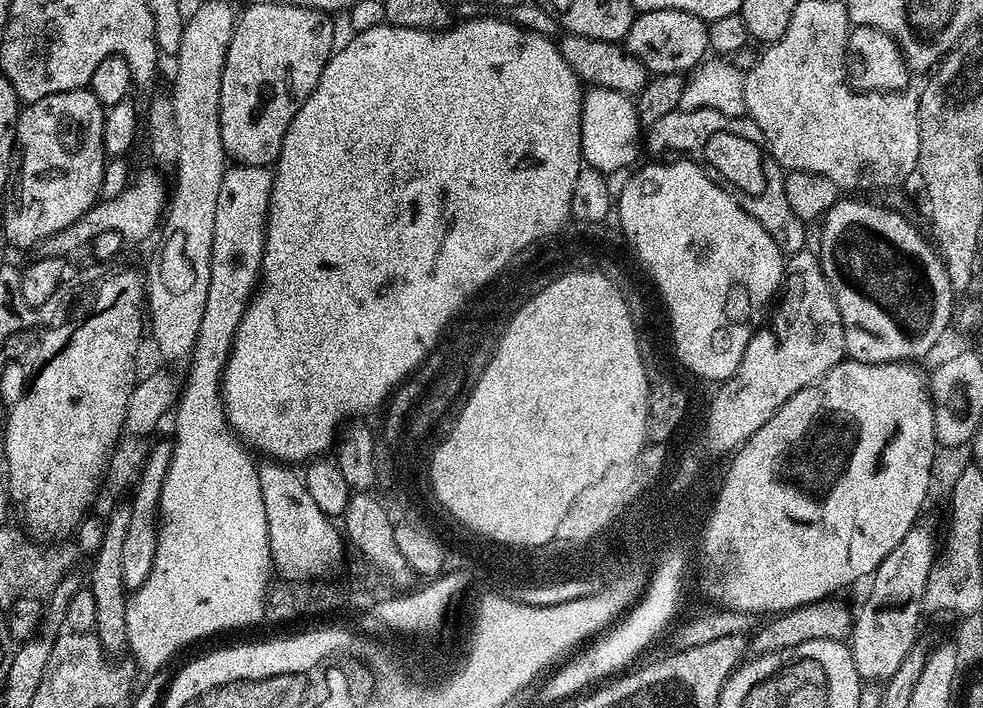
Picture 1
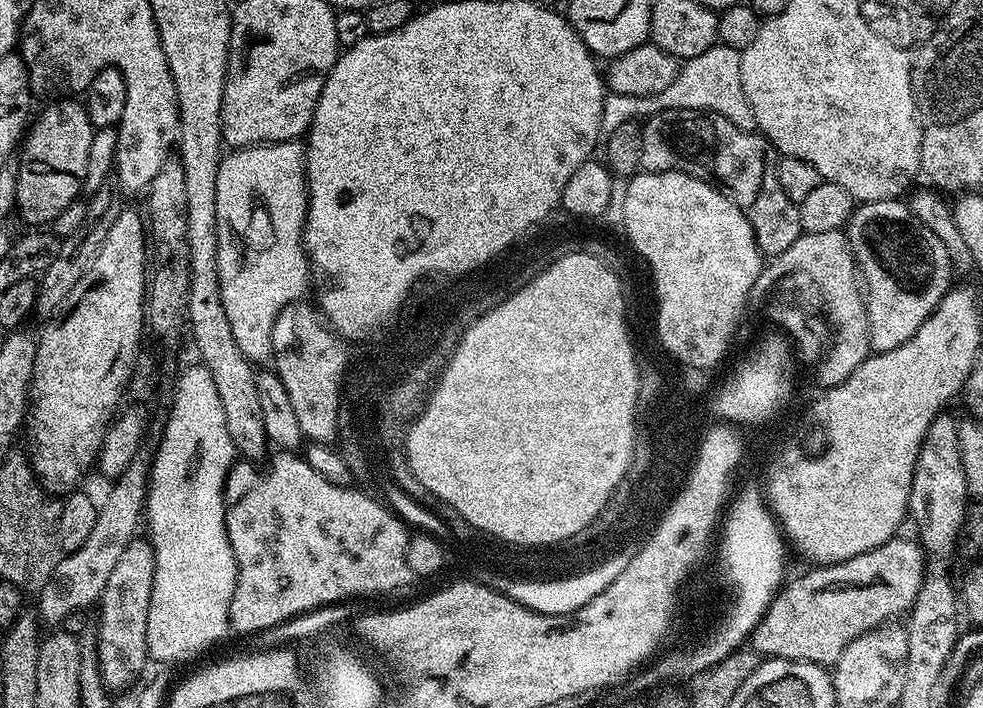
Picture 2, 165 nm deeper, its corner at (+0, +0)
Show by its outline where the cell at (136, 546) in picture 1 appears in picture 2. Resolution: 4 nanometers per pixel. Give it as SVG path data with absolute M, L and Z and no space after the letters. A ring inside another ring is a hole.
M137 536L118 558L117 565L106 582L106 589L98 601L100 616L96 629L99 668L102 670L103 681L111 691L118 692L118 689L132 683L145 662L148 662L146 625L149 621L150 594L153 593L155 569L156 559L151 541Z

